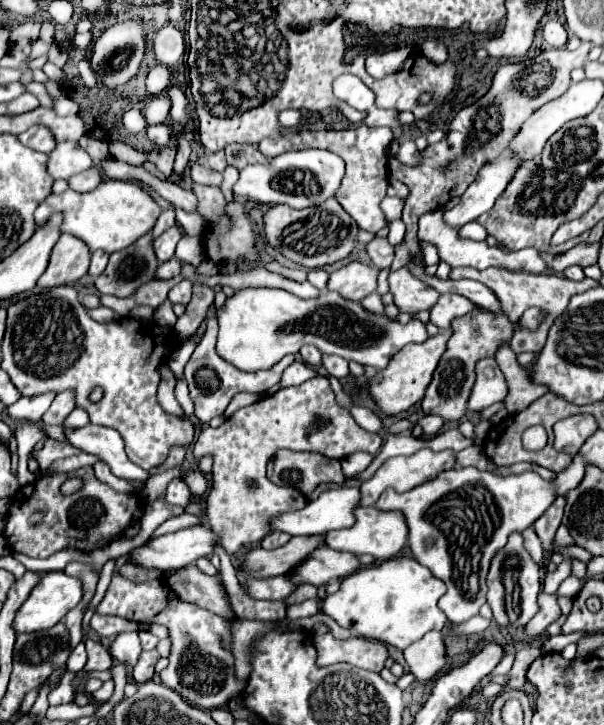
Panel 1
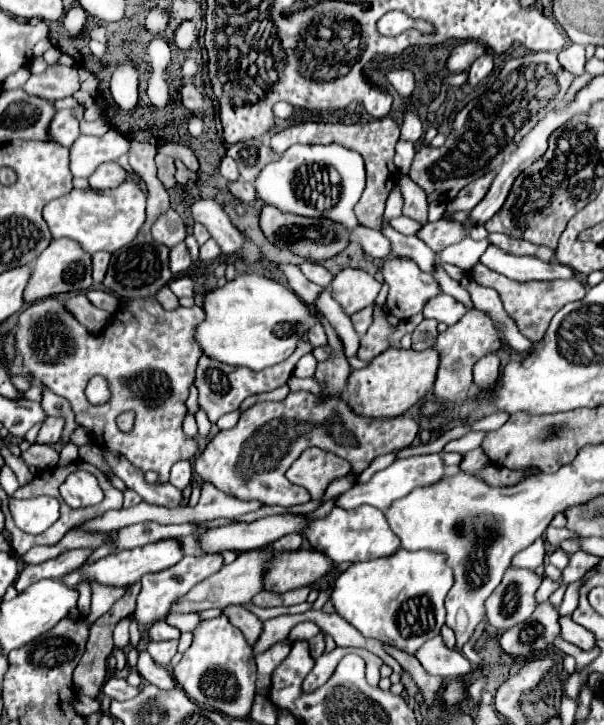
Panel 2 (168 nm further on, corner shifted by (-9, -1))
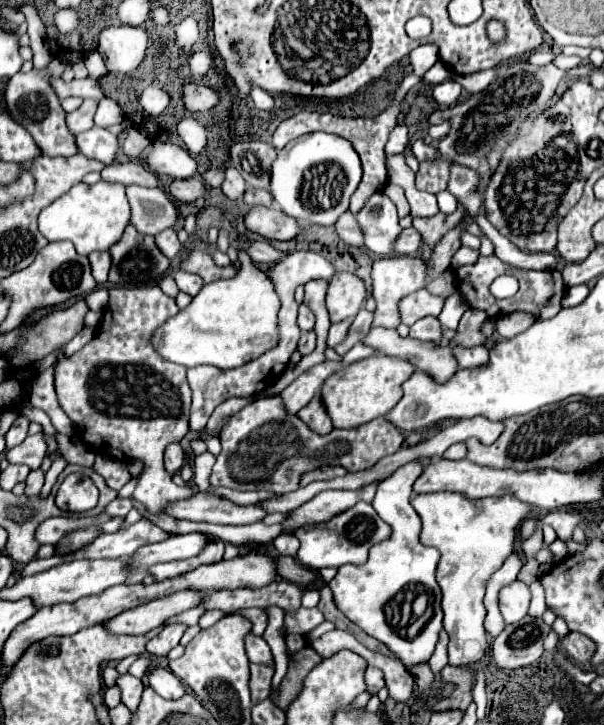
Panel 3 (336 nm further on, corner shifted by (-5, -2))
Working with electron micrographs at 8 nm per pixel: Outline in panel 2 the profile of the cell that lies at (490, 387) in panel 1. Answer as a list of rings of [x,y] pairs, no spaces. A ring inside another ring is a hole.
[[[487,354],[473,366],[473,380],[479,388],[489,388],[499,376],[499,358],[497,354]]]

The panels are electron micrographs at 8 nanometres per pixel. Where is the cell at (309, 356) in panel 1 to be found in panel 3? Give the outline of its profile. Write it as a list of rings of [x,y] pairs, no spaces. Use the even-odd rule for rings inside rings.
[[[299,305],[299,319],[297,319],[297,323],[299,323],[301,331],[305,331],[305,333],[313,331],[313,327],[315,327],[315,317],[305,305]]]

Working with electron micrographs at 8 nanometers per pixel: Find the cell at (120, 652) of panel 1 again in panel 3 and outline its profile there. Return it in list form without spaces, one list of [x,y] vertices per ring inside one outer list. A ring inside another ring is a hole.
[[[153,667],[147,675],[147,681],[165,699],[179,699],[187,693],[185,685],[169,669],[163,667]]]

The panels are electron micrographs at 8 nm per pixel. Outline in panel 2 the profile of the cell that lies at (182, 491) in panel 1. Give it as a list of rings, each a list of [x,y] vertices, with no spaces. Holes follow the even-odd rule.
[[[179,460],[171,468],[171,478],[169,484],[175,488],[185,488],[191,482],[191,462],[189,460]]]

